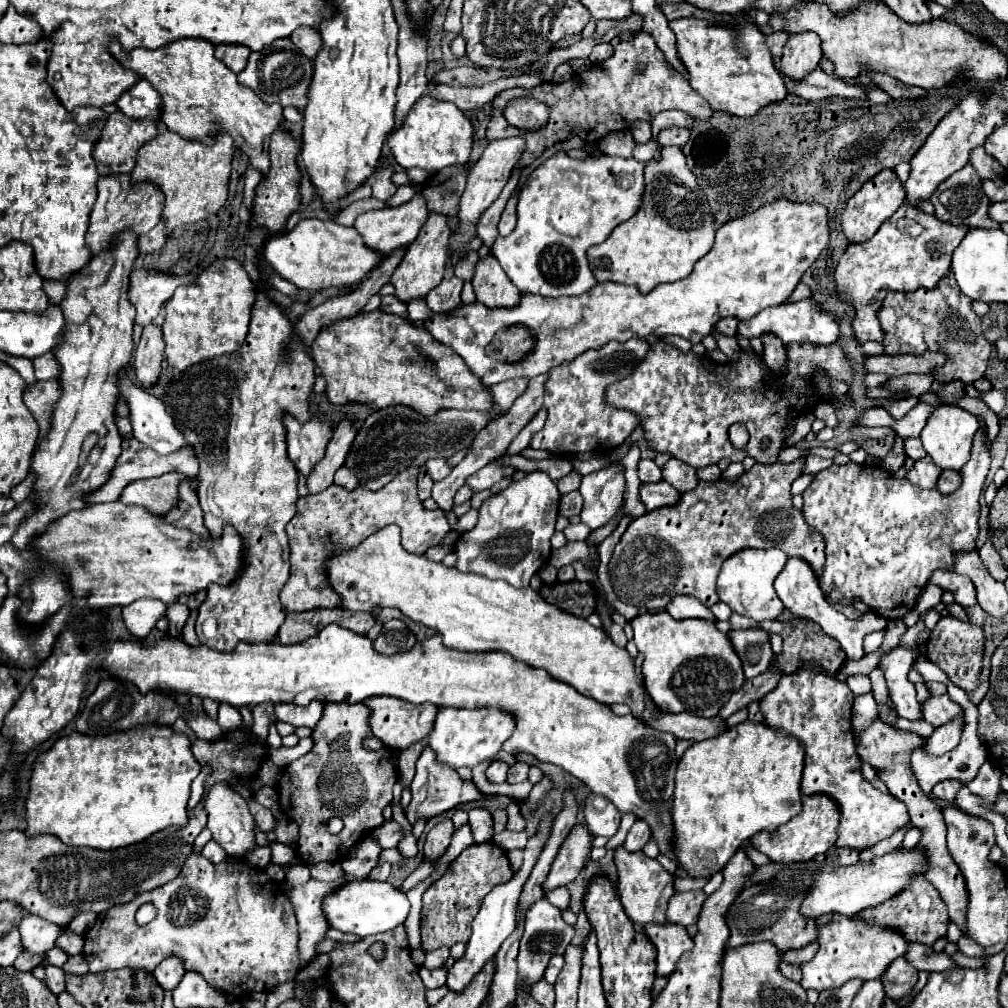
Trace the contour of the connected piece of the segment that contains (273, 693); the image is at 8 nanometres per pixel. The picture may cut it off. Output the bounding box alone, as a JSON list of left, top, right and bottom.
[104,624,678,862]

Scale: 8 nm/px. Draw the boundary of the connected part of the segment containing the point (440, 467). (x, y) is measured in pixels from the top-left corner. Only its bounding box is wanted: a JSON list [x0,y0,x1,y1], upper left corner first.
[426,460,452,482]

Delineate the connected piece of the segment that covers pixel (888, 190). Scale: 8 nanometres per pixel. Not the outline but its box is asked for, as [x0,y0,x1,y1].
[842,170,906,242]

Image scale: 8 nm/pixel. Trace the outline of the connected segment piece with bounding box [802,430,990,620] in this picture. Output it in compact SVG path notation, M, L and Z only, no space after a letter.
M978 430L976 434L976 442L972 446L972 458L970 462L964 464L964 468L960 470L960 476L962 476L962 484L956 492L952 494L934 494L934 490L924 490L924 488L918 488L914 484L908 482L908 478L894 478L888 470L884 470L882 466L878 464L846 464L846 466L830 466L828 470L822 470L816 474L814 482L810 484L810 488L804 492L804 518L808 524L812 524L812 528L816 528L822 536L824 536L824 542L826 542L826 562L824 562L824 568L822 568L822 576L820 576L820 588L822 592L826 594L826 598L830 602L838 602L842 606L850 606L854 600L862 600L872 612L880 614L882 618L886 620L900 620L904 618L906 612L910 612L916 602L918 602L918 596L922 594L922 590L926 588L930 576L934 570L954 570L954 556L960 554L960 552L972 552L976 550L976 536L978 536L978 516L980 516L980 504L978 504L978 498L980 498L980 492L982 492L982 486L984 486L984 480L986 480L986 474L988 474L988 468L990 468L990 452L986 450L984 446L984 432Z

